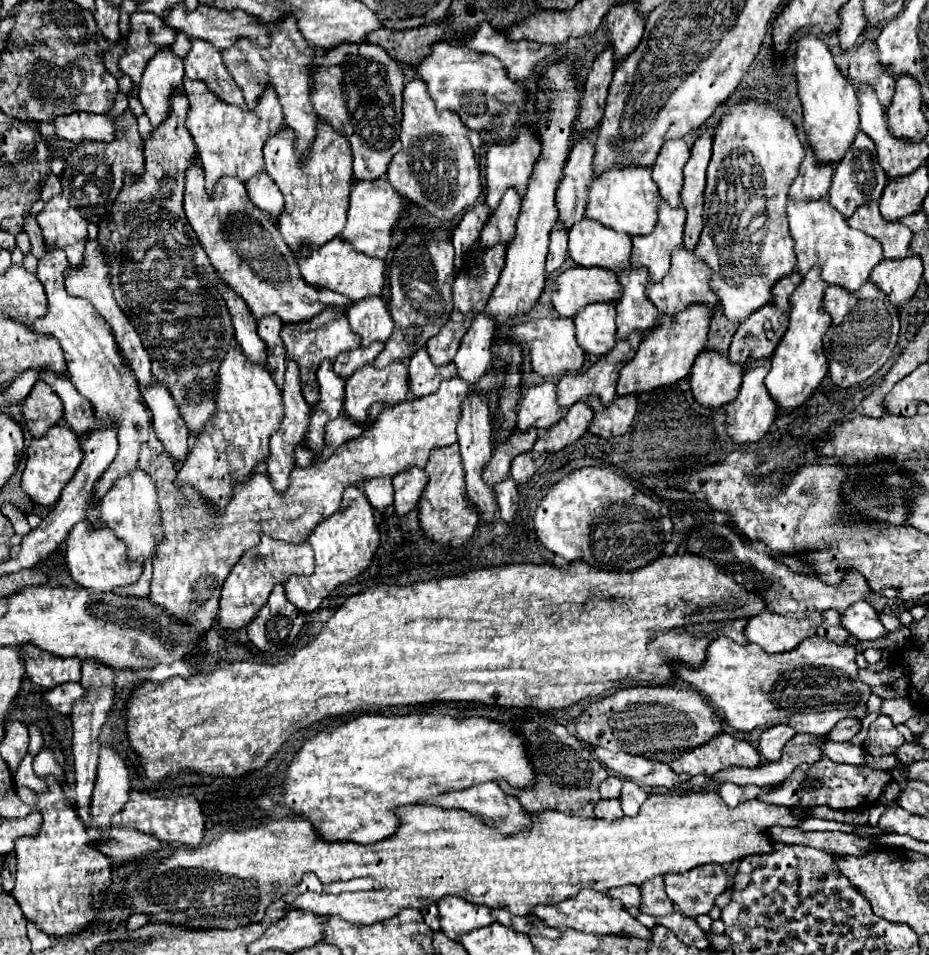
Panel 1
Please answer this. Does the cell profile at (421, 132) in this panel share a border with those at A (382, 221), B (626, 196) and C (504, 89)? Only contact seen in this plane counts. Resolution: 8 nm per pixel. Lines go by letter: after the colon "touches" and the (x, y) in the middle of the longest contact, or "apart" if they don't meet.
A: touches (394, 188)
B: apart
C: touches (445, 108)

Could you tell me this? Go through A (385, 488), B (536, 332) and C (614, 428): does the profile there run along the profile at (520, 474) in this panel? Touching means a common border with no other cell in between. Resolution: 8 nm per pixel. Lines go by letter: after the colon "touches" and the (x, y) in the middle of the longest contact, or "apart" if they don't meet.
A: apart
B: apart
C: apart

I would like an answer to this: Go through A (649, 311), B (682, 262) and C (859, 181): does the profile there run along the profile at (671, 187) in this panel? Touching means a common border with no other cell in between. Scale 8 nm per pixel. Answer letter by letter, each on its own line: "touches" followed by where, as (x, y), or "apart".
A: apart
B: apart
C: apart

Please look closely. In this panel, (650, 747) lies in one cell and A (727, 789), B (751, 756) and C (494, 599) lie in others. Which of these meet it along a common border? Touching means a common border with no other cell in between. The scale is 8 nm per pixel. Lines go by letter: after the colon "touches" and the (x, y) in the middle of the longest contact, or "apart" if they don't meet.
A: apart
B: touches (695, 747)
C: touches (656, 684)

